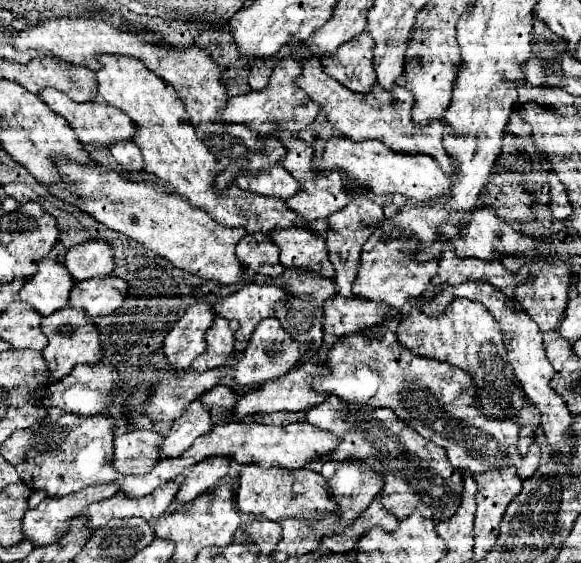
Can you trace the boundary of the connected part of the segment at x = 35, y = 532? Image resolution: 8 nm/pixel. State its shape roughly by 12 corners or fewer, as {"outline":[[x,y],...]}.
{"outline":[[85,487],[47,497],[23,519],[33,545],[55,543],[89,503],[117,487]]}

